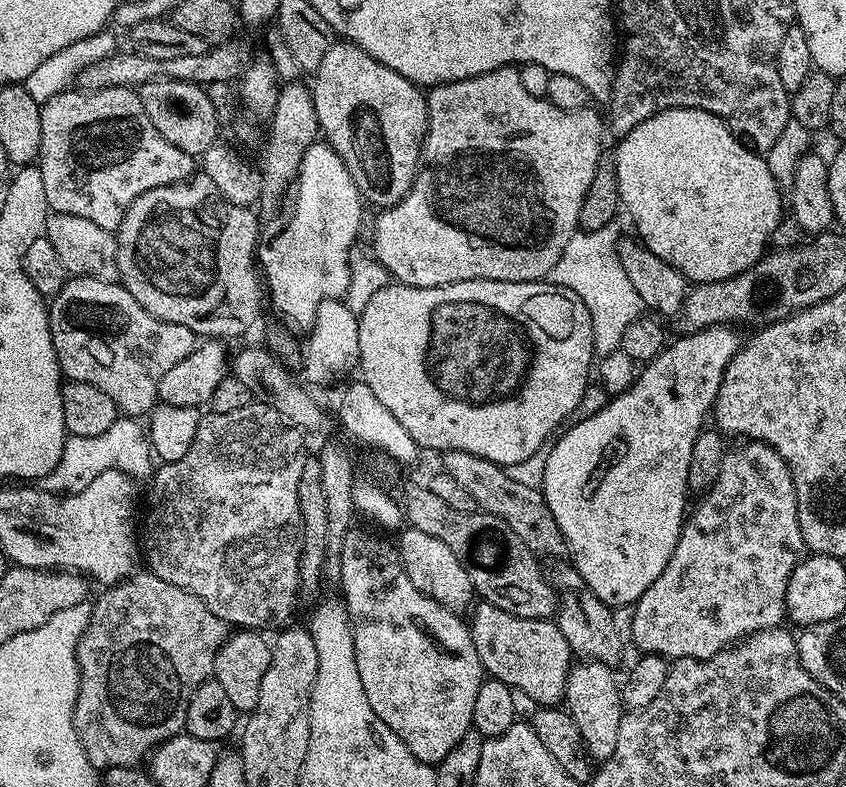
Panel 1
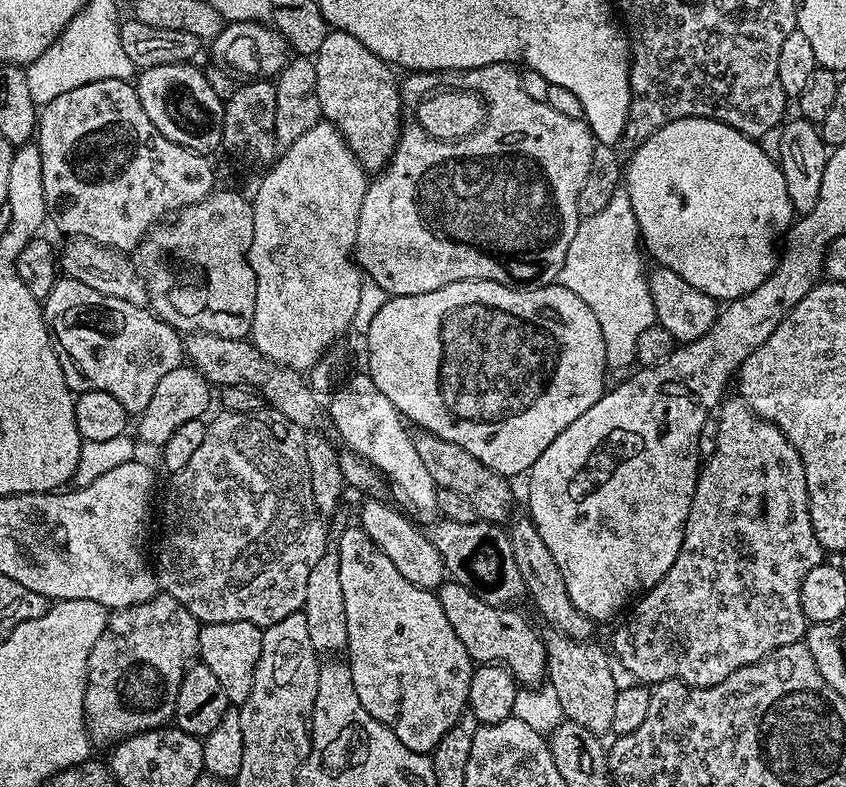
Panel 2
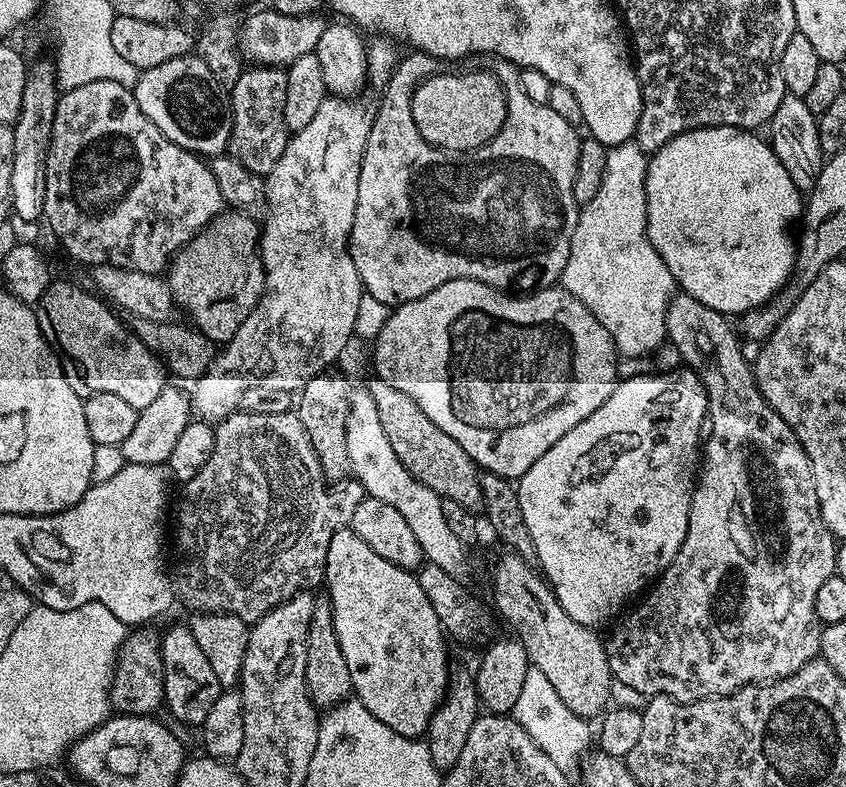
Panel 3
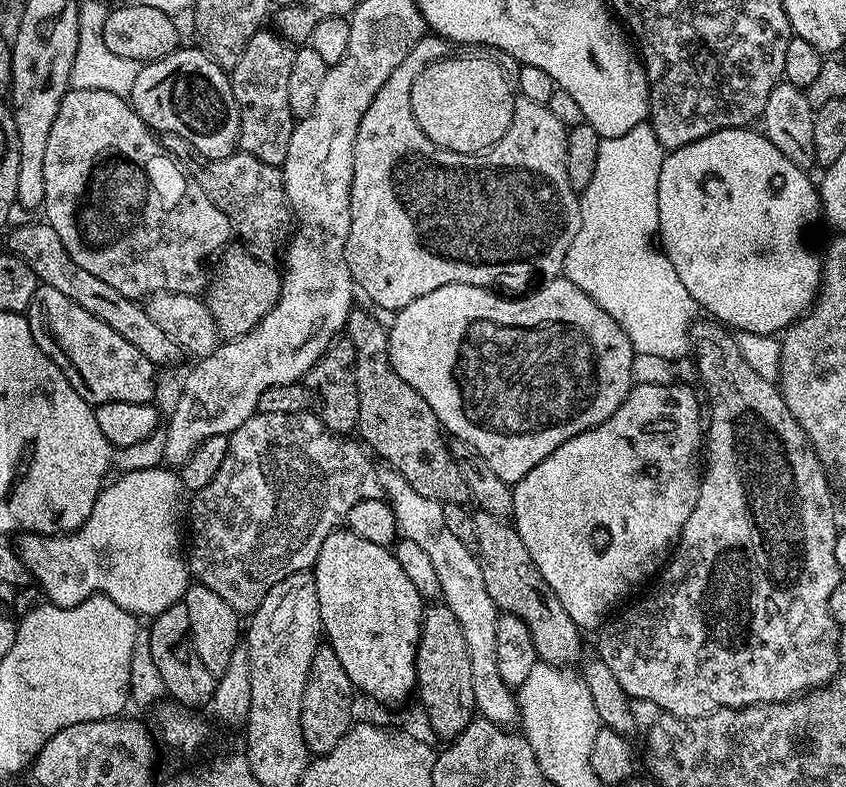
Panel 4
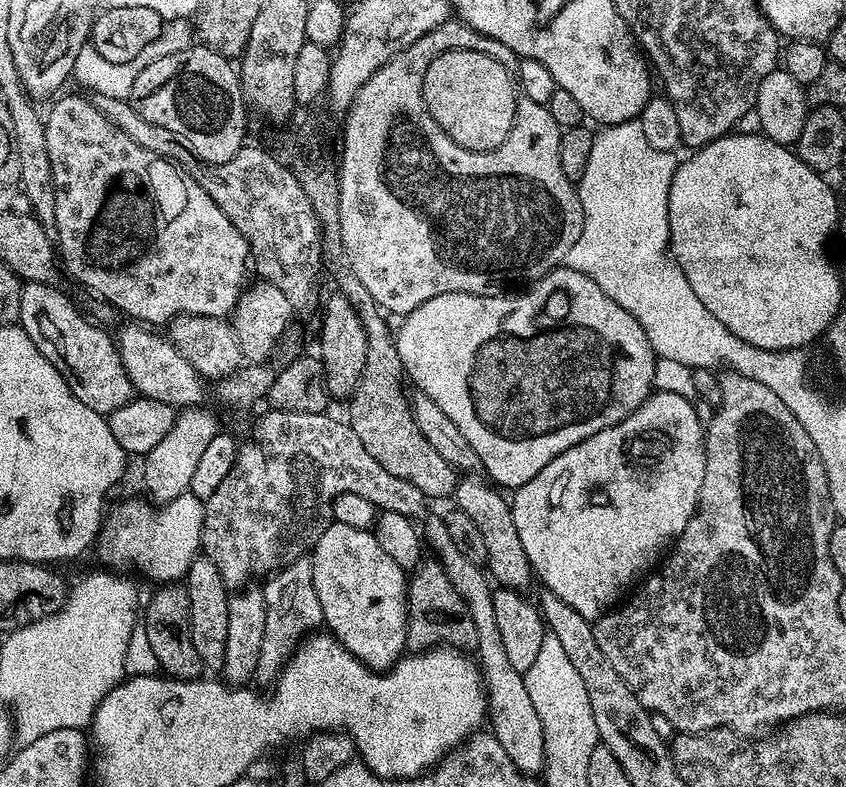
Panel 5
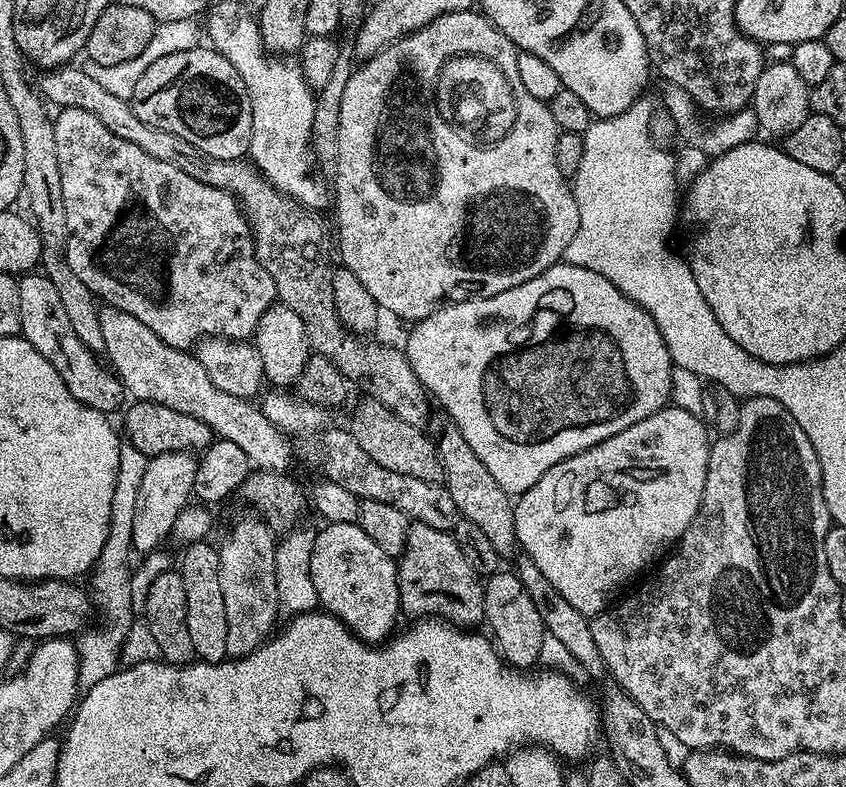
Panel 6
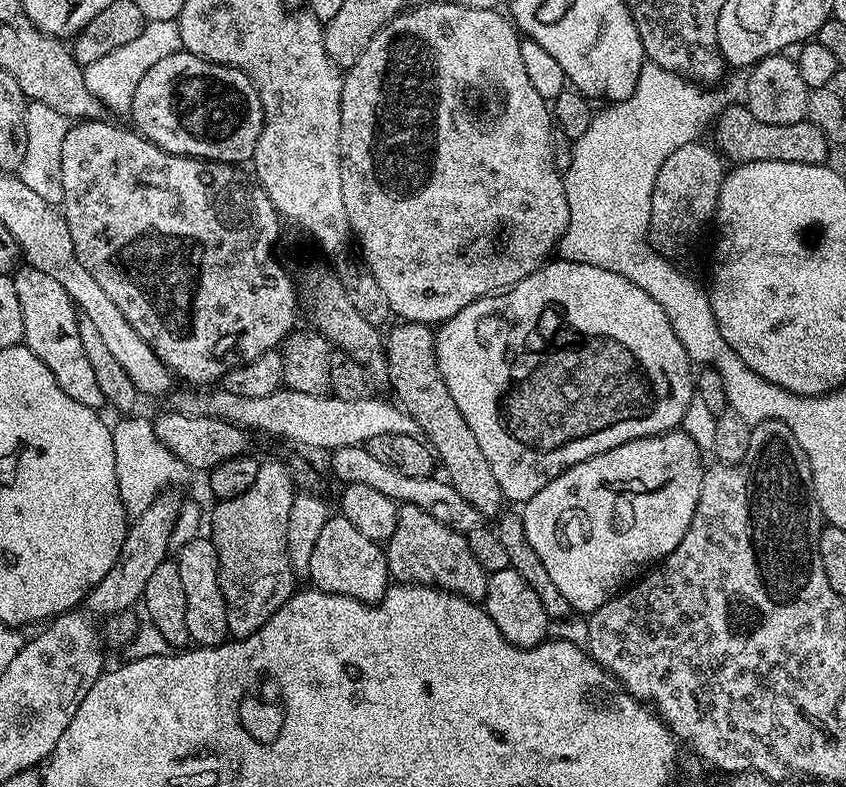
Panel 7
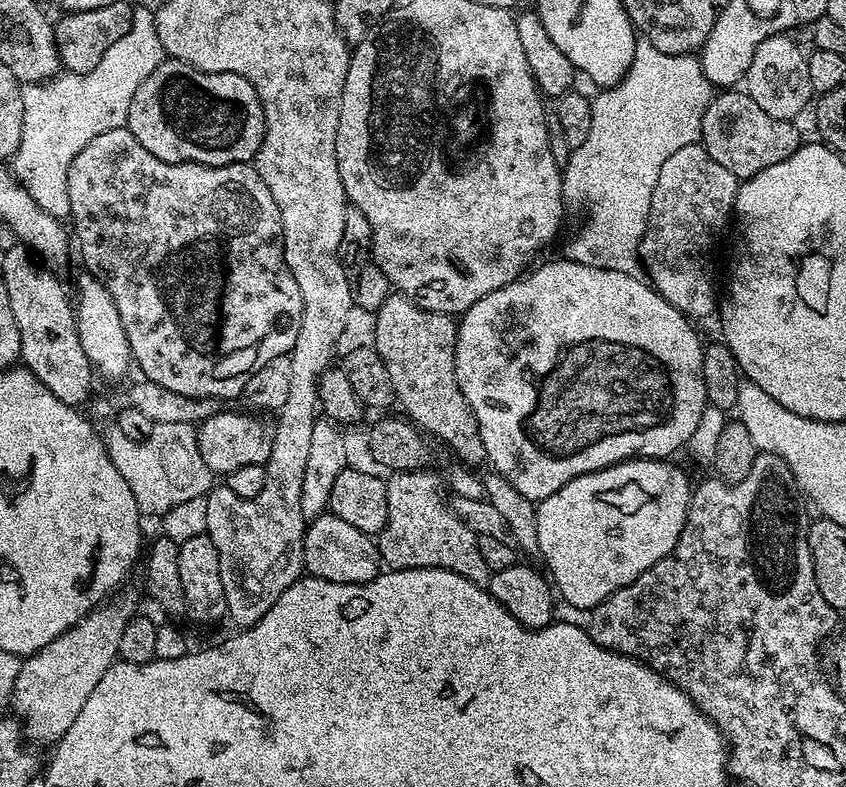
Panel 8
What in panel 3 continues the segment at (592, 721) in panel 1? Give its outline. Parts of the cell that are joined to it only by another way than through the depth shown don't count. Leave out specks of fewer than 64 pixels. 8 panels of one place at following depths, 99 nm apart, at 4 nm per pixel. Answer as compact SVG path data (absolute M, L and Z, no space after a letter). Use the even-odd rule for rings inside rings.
M504 550L501 553L496 560L496 577L492 580L492 600L497 608L495 611L498 616L500 611L501 618L513 628L511 631L515 639L520 640L522 646L526 646L529 665L546 674L550 686L554 686L554 691L558 693L558 698L562 698L562 702L566 702L566 706L570 706L574 714L585 718L593 718L592 716L596 715L599 717L609 707L608 699L612 696L612 688L614 689L604 640L599 636L601 633L582 626L582 622L574 622L574 618L570 618L570 614L562 610L547 580L529 561L523 560L518 553L511 550Z

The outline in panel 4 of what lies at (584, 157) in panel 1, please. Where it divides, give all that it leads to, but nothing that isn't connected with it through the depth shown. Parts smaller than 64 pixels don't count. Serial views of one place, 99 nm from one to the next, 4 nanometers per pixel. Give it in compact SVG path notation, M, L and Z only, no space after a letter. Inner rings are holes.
M425 34L422 39L416 43L414 50L410 50L410 54L406 54L406 58L402 58L402 63L396 67L394 74L390 74L390 78L386 78L386 82L382 85L382 90L378 90L378 94L374 94L374 102L370 102L370 110L366 110L366 114L362 114L362 122L358 122L358 138L354 138L354 178L352 179L352 193L350 194L350 238L346 238L346 266L352 275L353 285L355 285L359 291L361 288L361 290L373 300L371 303L377 308L394 308L399 310L410 306L410 302L414 302L414 298L422 298L422 294L430 294L430 290L438 290L438 286L450 286L451 284L469 284L470 286L478 286L479 288L489 290L503 290L508 294L527 293L529 290L535 289L541 284L548 283L549 280L557 279L557 277L563 273L566 250L570 250L570 242L574 242L574 234L578 234L578 226L580 225L580 197L570 186L570 178L566 174L566 142L568 141L568 129L565 128L562 122L558 122L558 118L554 118L554 114L550 114L550 110L546 104L530 102L530 98L517 95L515 97L513 121L510 122L506 134L502 135L501 140L488 151L477 152L476 155L470 153L456 153L451 152L450 149L440 148L419 128L418 122L415 121L414 111L411 109L410 102L410 94L413 89L414 80L428 64L451 57L453 52L454 45L451 40L448 40L444 36Z

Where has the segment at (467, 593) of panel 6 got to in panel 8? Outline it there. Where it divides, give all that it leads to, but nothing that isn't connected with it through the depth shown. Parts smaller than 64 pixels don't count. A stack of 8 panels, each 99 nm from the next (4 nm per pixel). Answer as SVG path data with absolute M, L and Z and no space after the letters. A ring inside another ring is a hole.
M429 470L397 472L387 477L386 526L378 533L380 559L389 569L445 568L484 586L490 579L476 545L477 534L446 503L446 484Z

